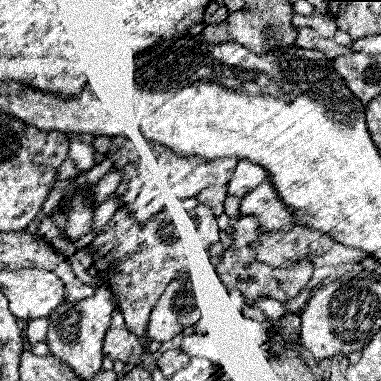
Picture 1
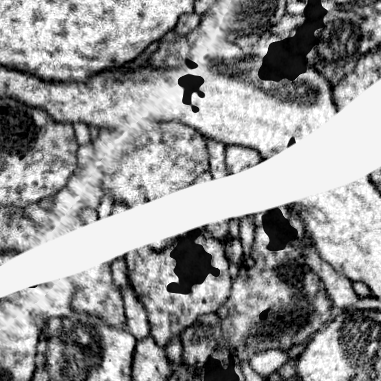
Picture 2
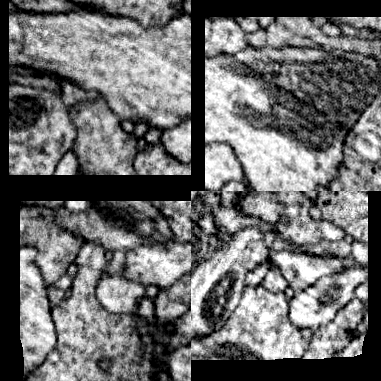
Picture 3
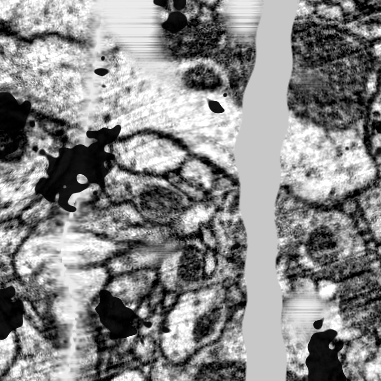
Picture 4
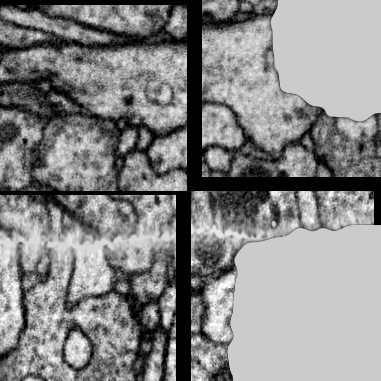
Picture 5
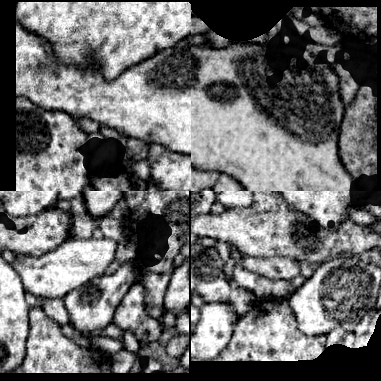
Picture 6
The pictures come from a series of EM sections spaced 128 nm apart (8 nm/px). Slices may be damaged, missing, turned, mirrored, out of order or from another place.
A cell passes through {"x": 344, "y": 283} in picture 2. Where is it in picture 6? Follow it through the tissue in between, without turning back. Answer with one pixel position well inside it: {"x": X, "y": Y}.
{"x": 240, "y": 194}

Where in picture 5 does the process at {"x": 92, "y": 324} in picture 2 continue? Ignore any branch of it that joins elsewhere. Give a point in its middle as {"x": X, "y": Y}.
{"x": 93, "y": 277}

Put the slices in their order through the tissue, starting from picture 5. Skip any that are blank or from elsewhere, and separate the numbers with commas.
5, 3, 4, 6, 1, 2

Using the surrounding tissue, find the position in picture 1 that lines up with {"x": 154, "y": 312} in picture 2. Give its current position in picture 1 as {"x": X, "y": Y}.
{"x": 118, "y": 296}

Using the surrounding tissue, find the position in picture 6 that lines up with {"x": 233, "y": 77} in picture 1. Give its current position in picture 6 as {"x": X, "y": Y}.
{"x": 213, "y": 91}

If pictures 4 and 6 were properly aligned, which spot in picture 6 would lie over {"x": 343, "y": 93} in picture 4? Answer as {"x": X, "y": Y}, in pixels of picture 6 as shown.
{"x": 314, "y": 107}

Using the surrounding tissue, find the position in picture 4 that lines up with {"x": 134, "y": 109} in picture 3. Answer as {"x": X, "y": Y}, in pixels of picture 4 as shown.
{"x": 99, "y": 116}

